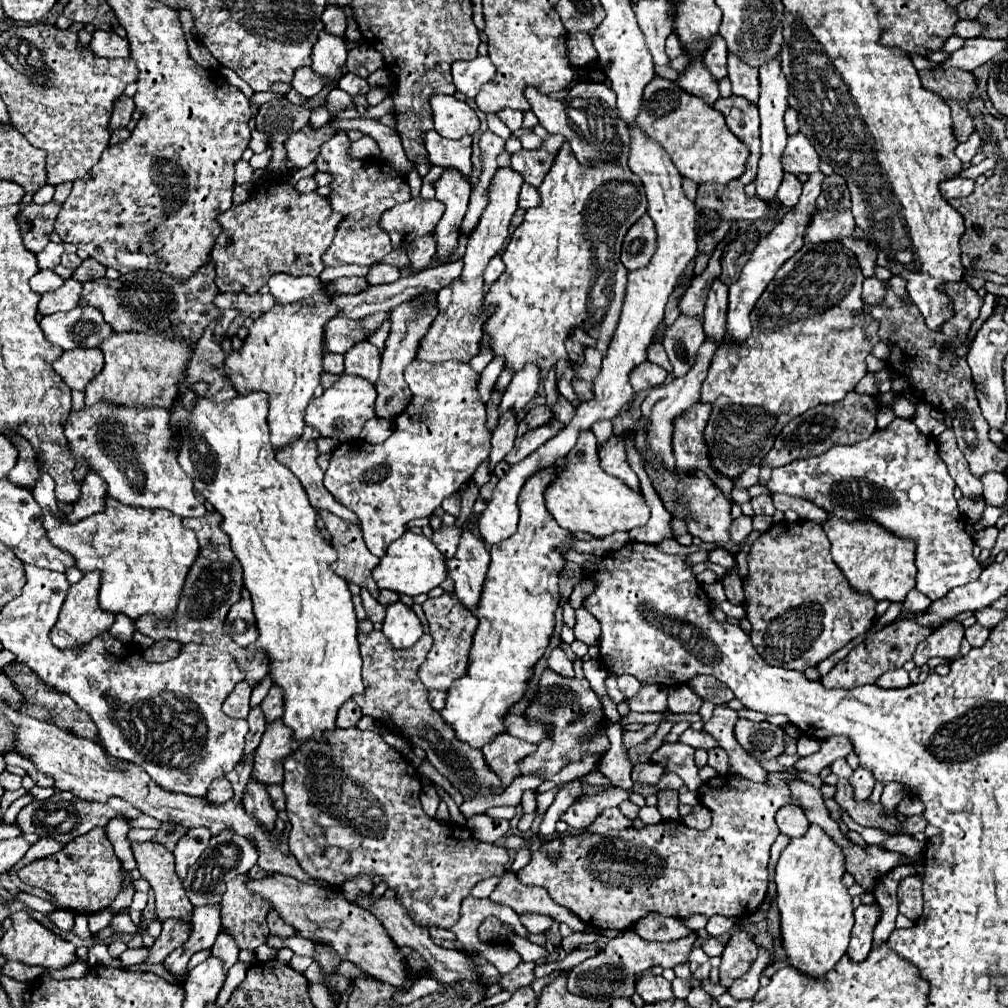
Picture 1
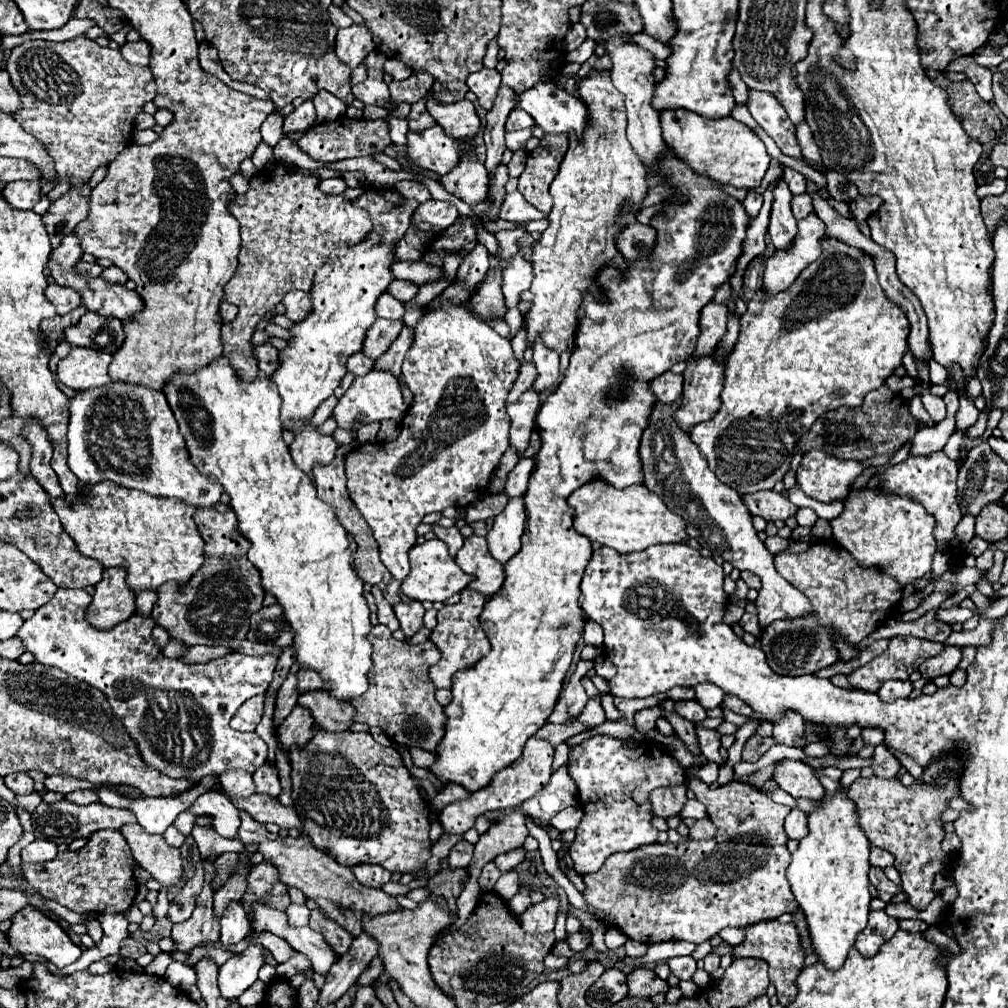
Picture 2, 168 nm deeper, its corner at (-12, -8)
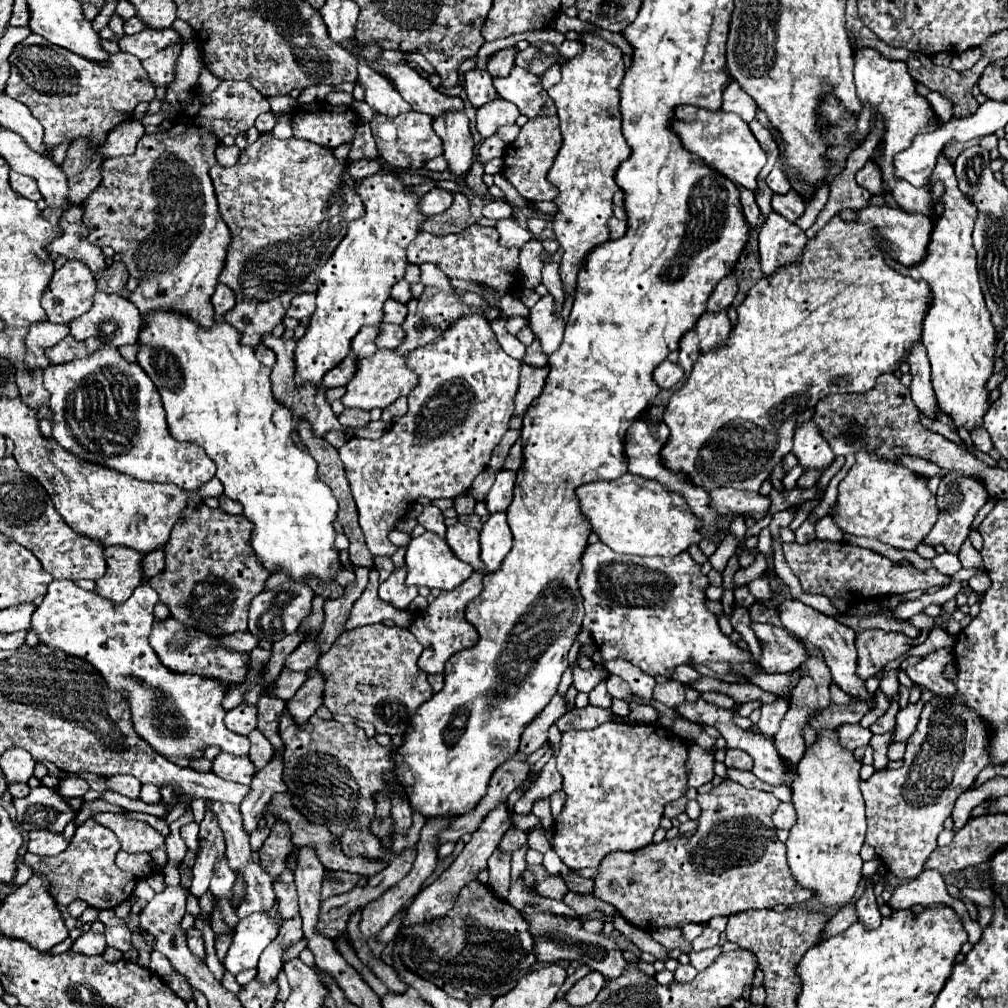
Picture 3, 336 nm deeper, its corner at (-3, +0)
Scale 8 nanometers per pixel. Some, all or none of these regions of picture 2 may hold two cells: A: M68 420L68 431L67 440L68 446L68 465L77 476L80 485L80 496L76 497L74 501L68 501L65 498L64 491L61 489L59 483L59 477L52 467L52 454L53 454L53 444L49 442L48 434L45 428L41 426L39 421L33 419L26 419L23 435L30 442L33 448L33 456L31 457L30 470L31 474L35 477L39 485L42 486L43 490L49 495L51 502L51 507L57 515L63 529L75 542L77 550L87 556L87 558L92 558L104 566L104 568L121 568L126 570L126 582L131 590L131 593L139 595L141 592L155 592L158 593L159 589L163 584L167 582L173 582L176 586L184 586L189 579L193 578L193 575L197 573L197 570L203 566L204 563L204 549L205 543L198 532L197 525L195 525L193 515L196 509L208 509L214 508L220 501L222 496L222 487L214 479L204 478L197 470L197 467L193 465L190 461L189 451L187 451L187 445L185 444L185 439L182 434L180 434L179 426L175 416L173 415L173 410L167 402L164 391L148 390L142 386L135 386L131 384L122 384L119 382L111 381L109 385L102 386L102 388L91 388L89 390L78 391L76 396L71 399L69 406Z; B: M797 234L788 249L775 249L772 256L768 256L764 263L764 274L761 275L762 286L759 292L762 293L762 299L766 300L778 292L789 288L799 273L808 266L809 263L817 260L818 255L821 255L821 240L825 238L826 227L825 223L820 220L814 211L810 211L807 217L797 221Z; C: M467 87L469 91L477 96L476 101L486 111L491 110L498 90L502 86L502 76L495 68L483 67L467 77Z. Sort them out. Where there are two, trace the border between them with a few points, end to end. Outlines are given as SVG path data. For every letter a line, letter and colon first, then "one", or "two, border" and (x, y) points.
A: two, border (82, 487), (99, 481), (113, 481), (158, 497), (178, 498), (195, 509)
B: one
C: one

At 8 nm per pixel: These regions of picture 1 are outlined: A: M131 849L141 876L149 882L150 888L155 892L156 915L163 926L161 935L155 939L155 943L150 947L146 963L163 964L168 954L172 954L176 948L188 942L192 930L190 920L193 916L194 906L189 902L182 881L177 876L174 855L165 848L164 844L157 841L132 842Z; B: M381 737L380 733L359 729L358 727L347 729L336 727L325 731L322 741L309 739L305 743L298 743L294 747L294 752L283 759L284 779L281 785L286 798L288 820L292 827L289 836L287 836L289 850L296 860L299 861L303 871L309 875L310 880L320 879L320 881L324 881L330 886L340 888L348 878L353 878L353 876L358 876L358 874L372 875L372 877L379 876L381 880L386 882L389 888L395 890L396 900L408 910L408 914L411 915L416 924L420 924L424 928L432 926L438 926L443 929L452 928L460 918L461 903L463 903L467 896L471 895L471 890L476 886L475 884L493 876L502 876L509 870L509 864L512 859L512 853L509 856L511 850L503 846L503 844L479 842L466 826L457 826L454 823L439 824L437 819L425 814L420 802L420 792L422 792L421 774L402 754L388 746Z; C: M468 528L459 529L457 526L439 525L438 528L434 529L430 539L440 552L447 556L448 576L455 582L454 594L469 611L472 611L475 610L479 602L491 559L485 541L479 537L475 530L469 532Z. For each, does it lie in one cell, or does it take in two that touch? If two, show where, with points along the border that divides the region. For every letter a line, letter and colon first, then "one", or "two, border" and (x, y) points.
A: two, border (189, 921), (181, 917), (168, 917), (161, 922)
B: one
C: two, border (462, 529), (456, 550), (453, 554), (447, 556)

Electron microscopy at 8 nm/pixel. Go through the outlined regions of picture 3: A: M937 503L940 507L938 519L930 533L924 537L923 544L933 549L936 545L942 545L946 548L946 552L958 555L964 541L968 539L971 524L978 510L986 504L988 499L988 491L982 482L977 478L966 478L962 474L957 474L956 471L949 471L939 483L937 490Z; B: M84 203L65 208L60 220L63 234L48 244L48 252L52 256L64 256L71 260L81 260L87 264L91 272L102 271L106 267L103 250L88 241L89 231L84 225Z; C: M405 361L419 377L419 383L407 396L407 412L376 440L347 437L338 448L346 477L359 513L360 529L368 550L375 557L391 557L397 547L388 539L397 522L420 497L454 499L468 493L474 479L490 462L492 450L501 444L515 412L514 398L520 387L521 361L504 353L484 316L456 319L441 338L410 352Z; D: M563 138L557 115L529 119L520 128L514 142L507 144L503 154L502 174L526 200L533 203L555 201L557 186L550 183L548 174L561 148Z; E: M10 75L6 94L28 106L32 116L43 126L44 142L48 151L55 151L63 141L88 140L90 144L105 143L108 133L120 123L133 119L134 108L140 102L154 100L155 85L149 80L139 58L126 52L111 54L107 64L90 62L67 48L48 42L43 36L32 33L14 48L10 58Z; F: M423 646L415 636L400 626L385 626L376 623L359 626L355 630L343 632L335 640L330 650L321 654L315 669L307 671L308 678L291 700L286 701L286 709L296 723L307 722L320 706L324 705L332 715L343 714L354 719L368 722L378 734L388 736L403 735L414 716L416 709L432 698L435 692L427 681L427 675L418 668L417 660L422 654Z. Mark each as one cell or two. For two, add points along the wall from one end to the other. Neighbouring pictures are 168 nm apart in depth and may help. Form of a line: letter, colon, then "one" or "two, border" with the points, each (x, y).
A: one
B: one
C: one
D: one
E: one
F: two, border (315, 669), (324, 678), (323, 704)

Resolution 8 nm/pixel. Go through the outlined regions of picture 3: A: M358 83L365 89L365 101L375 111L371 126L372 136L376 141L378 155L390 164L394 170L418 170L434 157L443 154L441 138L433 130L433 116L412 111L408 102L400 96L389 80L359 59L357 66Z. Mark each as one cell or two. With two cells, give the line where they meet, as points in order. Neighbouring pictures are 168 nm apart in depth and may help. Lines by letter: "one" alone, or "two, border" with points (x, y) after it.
A: two, border (411, 111), (394, 116), (375, 113)

